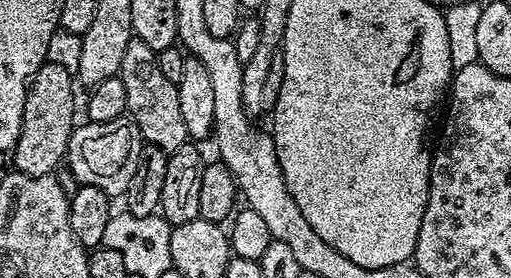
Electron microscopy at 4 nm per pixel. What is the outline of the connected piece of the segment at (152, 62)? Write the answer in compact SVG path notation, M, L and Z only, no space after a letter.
M133 37L126 45L126 53L120 66L120 80L126 89L127 118L138 125L145 144L157 146L167 153L189 142L182 112L178 110L178 89L174 81L168 80L162 69L158 69L158 53L146 45L146 41Z

